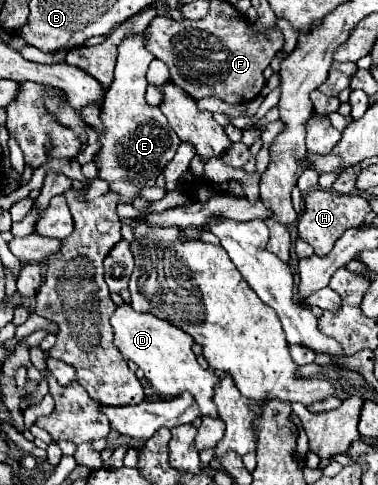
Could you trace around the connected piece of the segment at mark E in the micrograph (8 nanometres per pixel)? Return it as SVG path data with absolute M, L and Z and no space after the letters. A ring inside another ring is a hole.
M126 32L126 38L118 46L114 82L104 94L100 116L104 122L104 132L100 134L102 150L96 162L100 168L100 178L110 182L110 190L120 196L120 202L132 202L136 194L146 186L146 182L174 158L180 146L180 138L168 126L162 110L148 106L144 98L148 86L146 70L152 60L154 56L150 56L150 52L146 50L146 32Z

